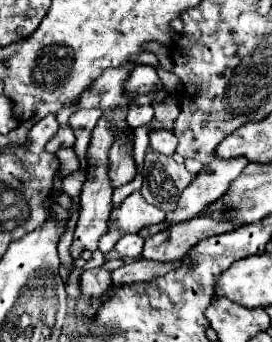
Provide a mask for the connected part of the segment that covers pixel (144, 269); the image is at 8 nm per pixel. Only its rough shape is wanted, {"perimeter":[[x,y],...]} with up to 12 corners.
{"perimeter":[[137,258],[111,272],[113,286],[149,282],[177,268]]}

